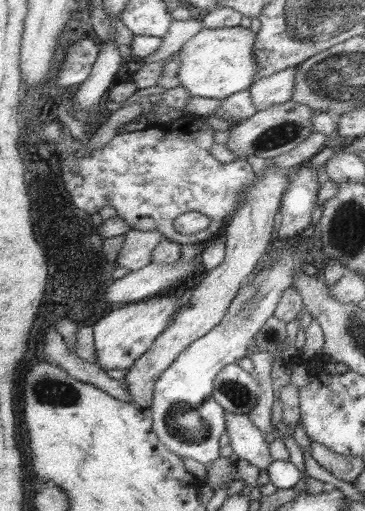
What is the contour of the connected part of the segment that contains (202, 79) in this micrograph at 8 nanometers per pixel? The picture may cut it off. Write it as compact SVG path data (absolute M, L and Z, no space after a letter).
M242 26L202 28L172 58L179 59L179 85L194 97L210 99L223 100L248 89L255 82L260 67L255 62L255 33Z

